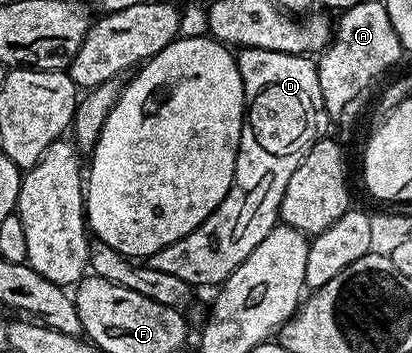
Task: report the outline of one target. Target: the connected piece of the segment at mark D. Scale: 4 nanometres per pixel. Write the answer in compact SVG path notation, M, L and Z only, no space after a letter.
M241 47L235 56L244 86L245 109L240 151L236 154L236 168L230 189L216 210L211 211L185 239L174 241L174 245L166 245L166 249L158 249L158 253L146 260L147 266L179 277L196 289L215 288L225 283L230 273L234 273L234 269L238 269L238 265L242 265L242 261L254 253L258 241L262 241L262 237L266 237L266 233L277 226L282 197L286 193L286 185L290 185L290 177L294 177L294 169L302 165L306 153L310 153L317 141L325 138L327 131L324 130L330 122L328 110L322 101L322 85L318 85L316 63L309 56L278 53L257 47Z

